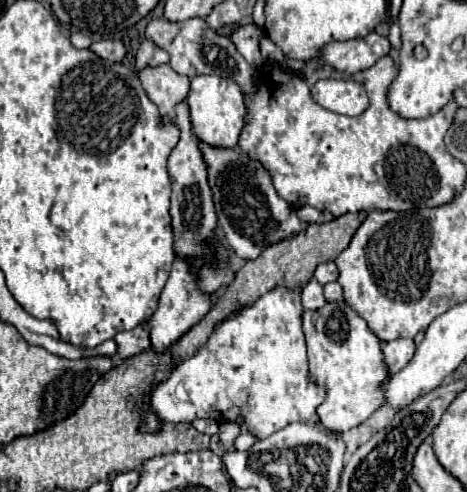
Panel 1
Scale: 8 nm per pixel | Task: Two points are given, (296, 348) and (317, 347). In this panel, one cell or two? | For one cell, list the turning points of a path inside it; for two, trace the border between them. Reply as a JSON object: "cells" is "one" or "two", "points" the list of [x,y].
{"cells":"two","points":[[305,311],[302,320],[307,344],[310,376],[316,384],[324,385],[327,388],[326,399],[317,409],[317,418]]}

